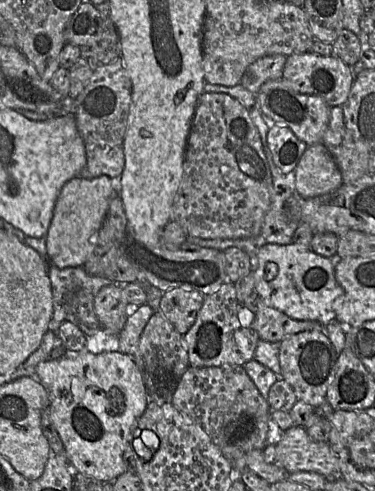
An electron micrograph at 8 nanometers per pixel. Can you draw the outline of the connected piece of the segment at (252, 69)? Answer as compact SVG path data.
M283 55L259 58L246 69L240 84L256 95L264 83L282 78L286 59Z

